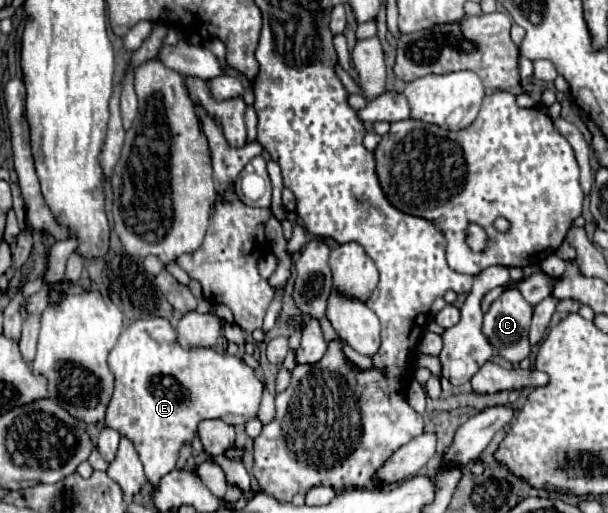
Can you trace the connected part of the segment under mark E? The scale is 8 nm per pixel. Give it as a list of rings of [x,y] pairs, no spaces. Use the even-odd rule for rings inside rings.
[[[166,318],[136,320],[122,332],[108,360],[114,374],[114,394],[108,404],[104,426],[118,430],[134,444],[144,466],[144,474],[152,482],[154,490],[158,488],[160,478],[176,468],[184,442],[192,442],[198,436],[200,420],[220,418],[232,426],[246,424],[256,416],[262,398],[262,382],[246,362],[212,348],[182,348],[176,340],[178,334]]]

